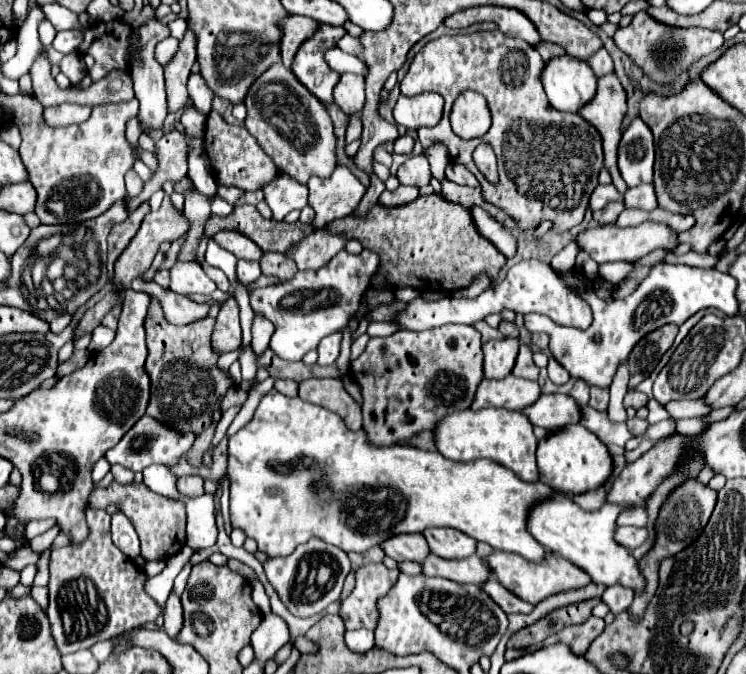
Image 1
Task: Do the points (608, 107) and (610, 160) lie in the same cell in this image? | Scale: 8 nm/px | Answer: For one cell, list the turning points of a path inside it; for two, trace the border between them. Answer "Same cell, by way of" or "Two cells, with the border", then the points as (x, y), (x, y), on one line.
Same cell, by way of (610, 134)

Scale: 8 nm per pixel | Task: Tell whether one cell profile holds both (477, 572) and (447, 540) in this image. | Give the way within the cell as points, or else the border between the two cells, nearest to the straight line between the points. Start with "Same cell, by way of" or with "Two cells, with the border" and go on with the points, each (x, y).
Two cells, with the border (432, 553), (435, 556), (439, 556), (439, 558), (444, 558), (445, 560), (464, 560), (469, 558), (469, 556), (476, 555)

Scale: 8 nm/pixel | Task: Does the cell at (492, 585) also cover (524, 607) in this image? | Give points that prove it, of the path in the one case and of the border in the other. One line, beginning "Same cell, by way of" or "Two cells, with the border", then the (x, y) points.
Same cell, by way of (508, 597)

